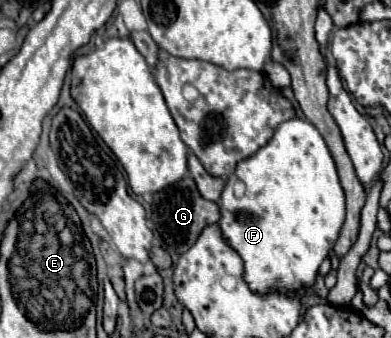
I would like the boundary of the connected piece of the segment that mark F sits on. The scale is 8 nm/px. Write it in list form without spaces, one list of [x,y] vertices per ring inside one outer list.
[[[292,118],[292,120],[282,122],[276,128],[272,140],[266,146],[262,146],[250,158],[242,160],[238,164],[236,172],[227,180],[222,191],[222,198],[220,198],[220,222],[218,222],[220,232],[222,232],[224,240],[230,244],[230,248],[236,250],[240,254],[240,258],[244,260],[244,280],[246,280],[246,284],[250,286],[252,292],[256,292],[260,296],[266,296],[270,292],[282,292],[284,296],[292,296],[296,292],[304,292],[304,290],[312,288],[316,284],[318,268],[320,268],[322,260],[328,256],[330,248],[334,246],[334,242],[338,238],[342,222],[344,222],[344,190],[340,186],[340,180],[338,180],[338,174],[336,174],[336,166],[334,166],[334,160],[330,156],[330,150],[326,146],[324,138],[320,136],[320,132],[316,130],[316,126],[312,126],[308,120],[300,120],[300,118]]]

